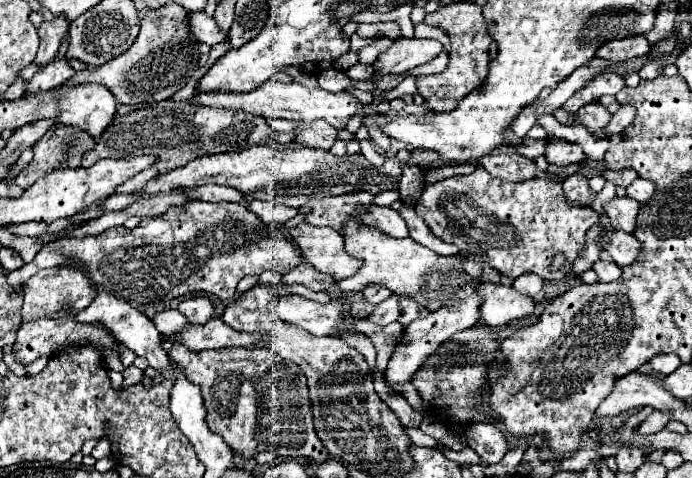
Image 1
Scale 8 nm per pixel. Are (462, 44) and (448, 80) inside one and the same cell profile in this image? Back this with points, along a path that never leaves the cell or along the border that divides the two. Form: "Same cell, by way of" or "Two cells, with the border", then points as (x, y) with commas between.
Same cell, by way of (454, 59)

